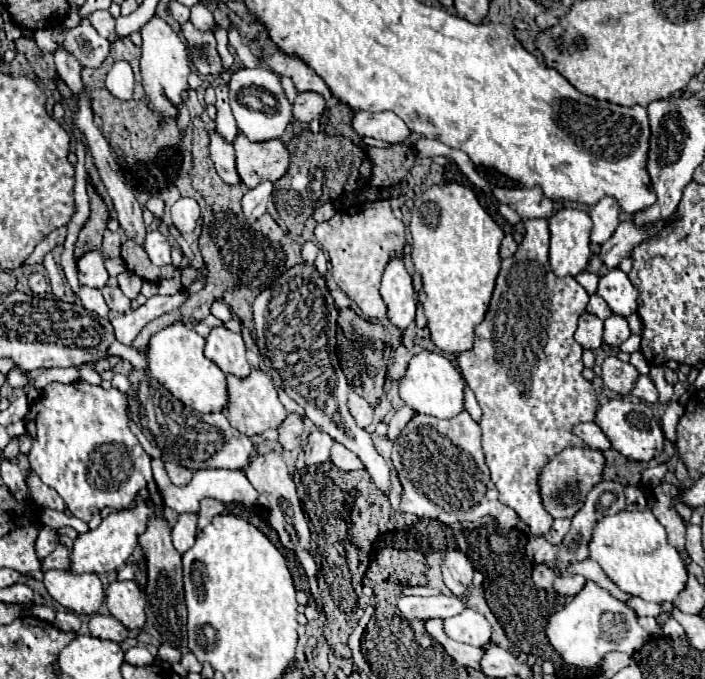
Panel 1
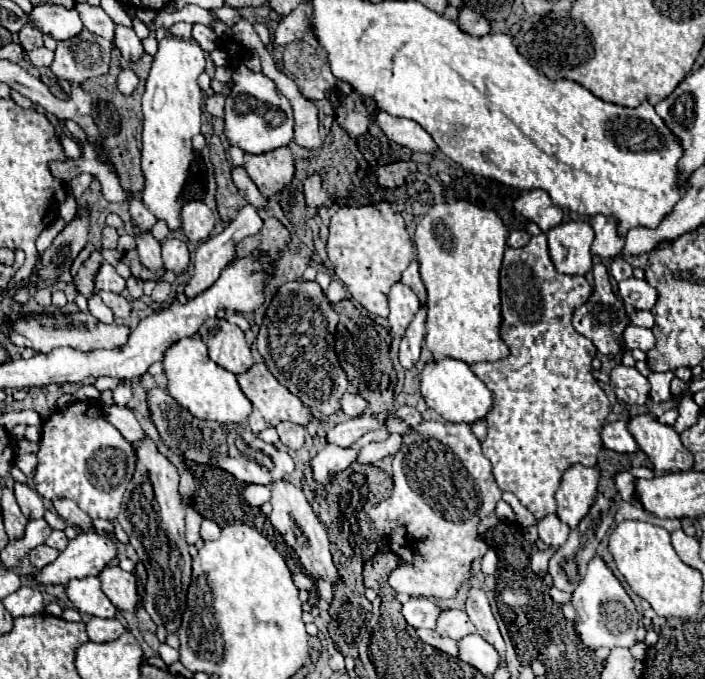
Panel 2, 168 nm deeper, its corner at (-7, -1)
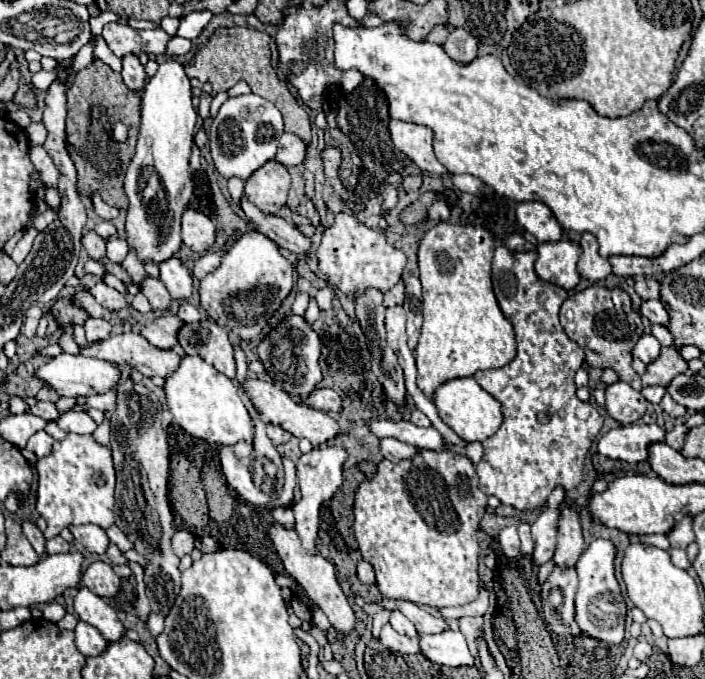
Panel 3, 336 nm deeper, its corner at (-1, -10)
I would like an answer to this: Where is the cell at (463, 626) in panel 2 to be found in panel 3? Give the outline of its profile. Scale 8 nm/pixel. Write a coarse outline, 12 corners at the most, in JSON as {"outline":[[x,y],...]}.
{"outline":[[398,600],[398,610],[420,634],[448,630],[442,616],[412,602]]}

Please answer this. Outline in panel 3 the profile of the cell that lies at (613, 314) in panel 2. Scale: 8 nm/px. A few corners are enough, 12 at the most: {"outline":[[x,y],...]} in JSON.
{"outline":[[590,286],[560,308],[592,368],[642,390],[632,346],[644,324],[620,288]]}

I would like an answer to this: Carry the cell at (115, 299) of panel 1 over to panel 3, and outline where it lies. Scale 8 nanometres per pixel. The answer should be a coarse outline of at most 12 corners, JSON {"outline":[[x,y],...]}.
{"outline":[[78,290],[72,298],[90,316],[104,318],[106,310],[90,292]]}

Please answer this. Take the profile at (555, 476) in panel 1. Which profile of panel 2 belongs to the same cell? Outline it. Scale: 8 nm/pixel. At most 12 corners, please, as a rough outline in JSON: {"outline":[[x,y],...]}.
{"outline":[[574,465],[556,491],[558,517],[570,529],[598,493],[596,467]]}

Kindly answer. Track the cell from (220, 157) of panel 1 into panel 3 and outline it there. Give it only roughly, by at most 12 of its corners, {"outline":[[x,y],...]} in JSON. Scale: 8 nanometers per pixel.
{"outline":[[240,200],[256,230],[294,254],[308,254],[310,240],[280,216]]}

